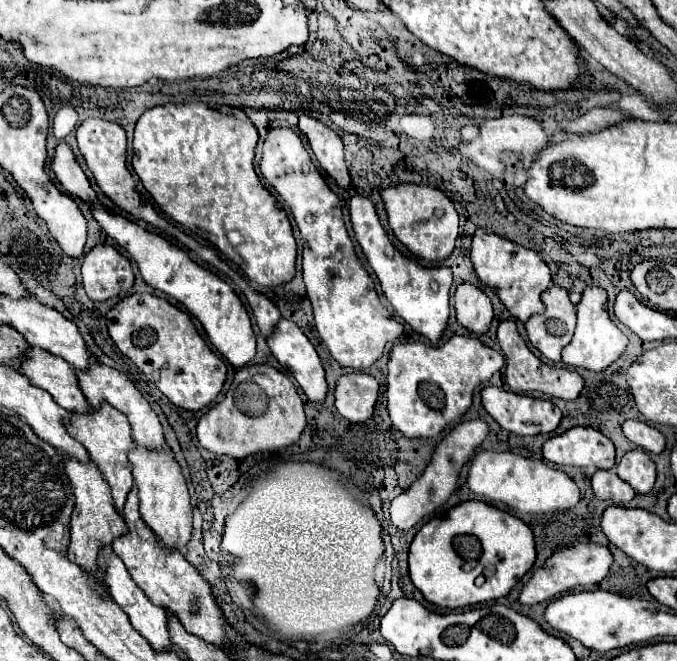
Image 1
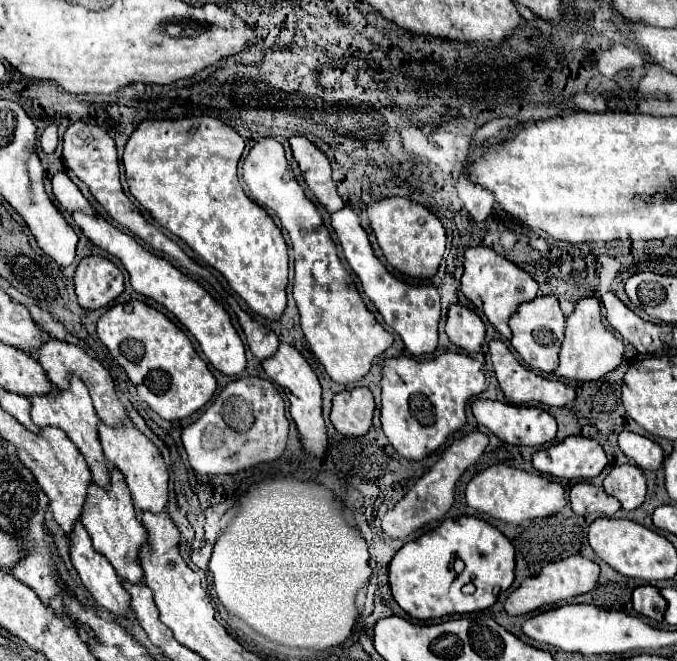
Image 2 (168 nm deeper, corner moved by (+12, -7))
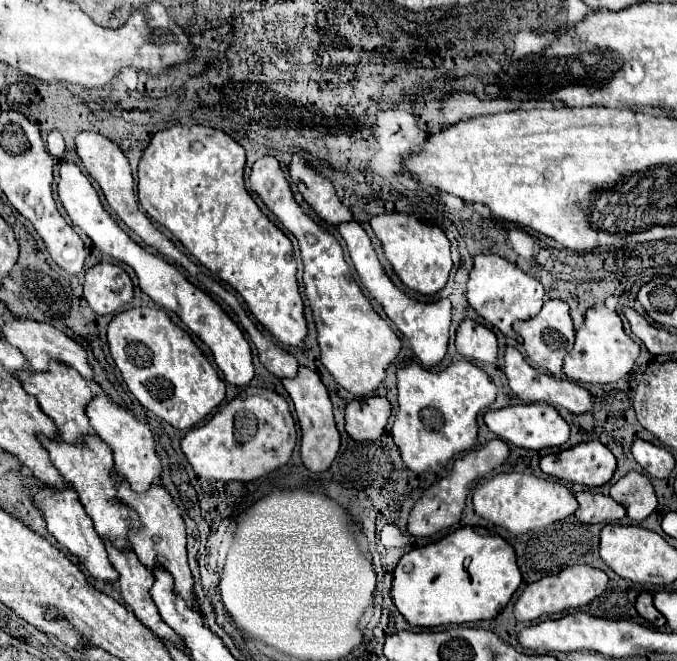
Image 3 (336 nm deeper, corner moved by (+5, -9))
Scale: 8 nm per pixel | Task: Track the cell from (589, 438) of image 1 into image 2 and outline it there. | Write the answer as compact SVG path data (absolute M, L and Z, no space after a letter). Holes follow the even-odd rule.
M568 437L558 445L534 453L534 469L558 479L592 479L608 465L608 457L598 441L588 437Z

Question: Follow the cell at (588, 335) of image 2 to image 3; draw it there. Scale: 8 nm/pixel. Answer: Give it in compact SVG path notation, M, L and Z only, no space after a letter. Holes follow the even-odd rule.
M591 307L583 325L575 329L575 345L565 357L563 373L577 383L615 383L631 371L637 357L639 345L625 335L619 315L607 307Z

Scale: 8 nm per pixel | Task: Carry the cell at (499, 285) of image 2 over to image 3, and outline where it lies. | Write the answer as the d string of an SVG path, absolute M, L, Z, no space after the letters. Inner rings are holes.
M475 255L475 265L467 281L467 301L503 335L515 337L513 323L537 315L543 307L543 295L543 285L535 277L523 273L517 265L501 259L499 255Z

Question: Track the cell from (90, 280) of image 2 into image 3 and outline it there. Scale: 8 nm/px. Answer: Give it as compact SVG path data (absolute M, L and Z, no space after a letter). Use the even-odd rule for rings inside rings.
M101 261L85 273L83 293L97 315L109 315L133 299L133 283L121 265Z

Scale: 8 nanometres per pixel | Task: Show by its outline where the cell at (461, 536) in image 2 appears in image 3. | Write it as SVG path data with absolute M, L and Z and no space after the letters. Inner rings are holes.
M461 527L435 543L411 549L409 553L405 553L399 559L393 575L395 577L393 577L391 597L393 597L395 607L401 611L401 615L411 625L421 625L421 627L437 627L437 625L493 619L499 611L505 609L511 595L521 585L521 571L517 567L515 549L501 535L497 535L497 533L479 535L473 531L473 527ZM467 557L471 559L473 573L465 571L465 567L463 567L463 561Z

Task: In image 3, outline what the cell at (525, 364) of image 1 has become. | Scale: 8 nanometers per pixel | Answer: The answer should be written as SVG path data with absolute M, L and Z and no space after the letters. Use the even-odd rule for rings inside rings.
M507 347L505 351L505 375L509 381L511 391L525 403L549 403L549 405L559 405L565 407L571 413L585 413L591 409L591 395L585 387L569 381L569 379L557 379L553 375L547 373L539 373L537 369L533 369L523 355L515 349L515 347Z

